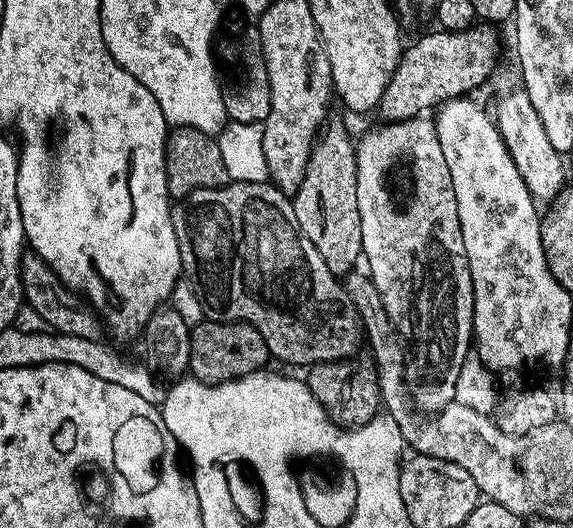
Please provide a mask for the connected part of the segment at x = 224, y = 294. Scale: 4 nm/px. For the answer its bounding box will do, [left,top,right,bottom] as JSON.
[170,182,362,369]

